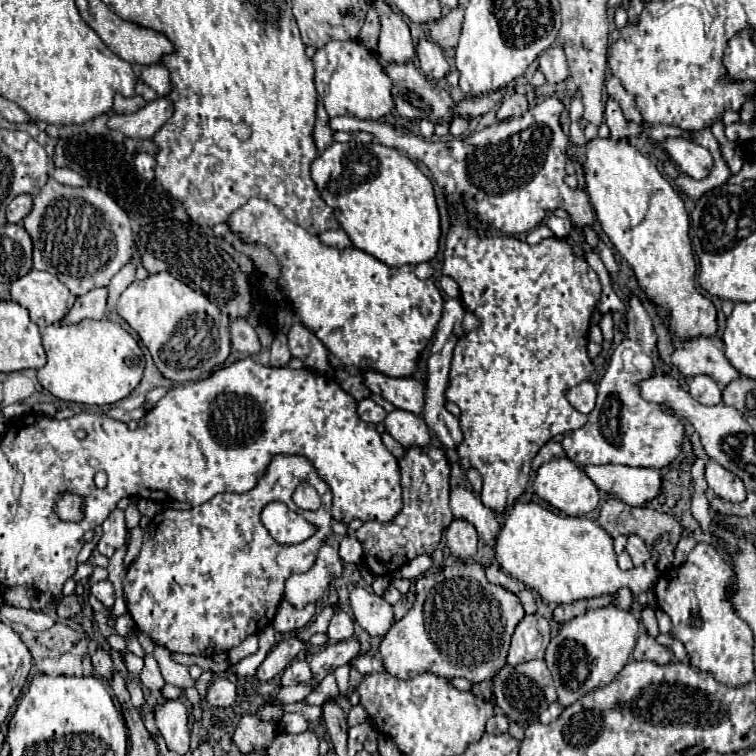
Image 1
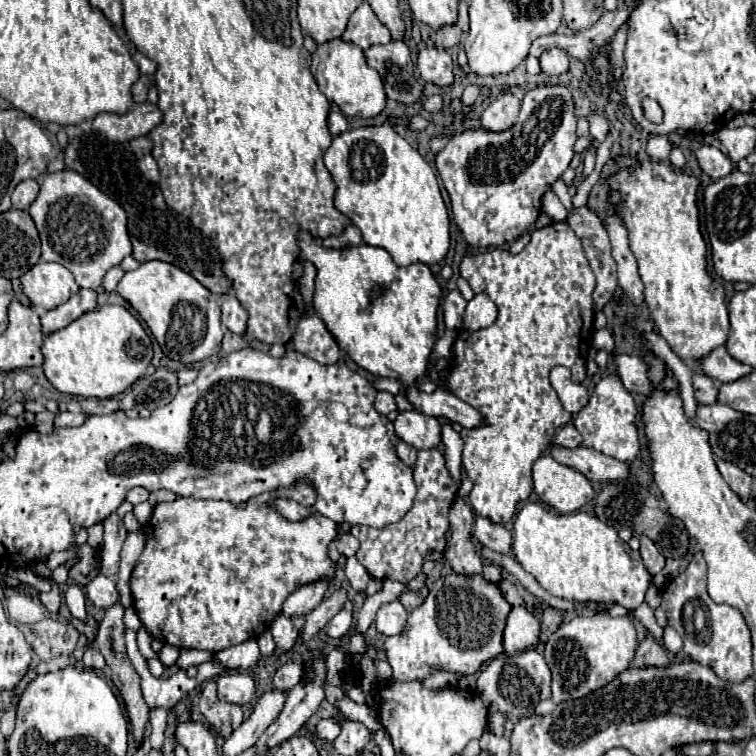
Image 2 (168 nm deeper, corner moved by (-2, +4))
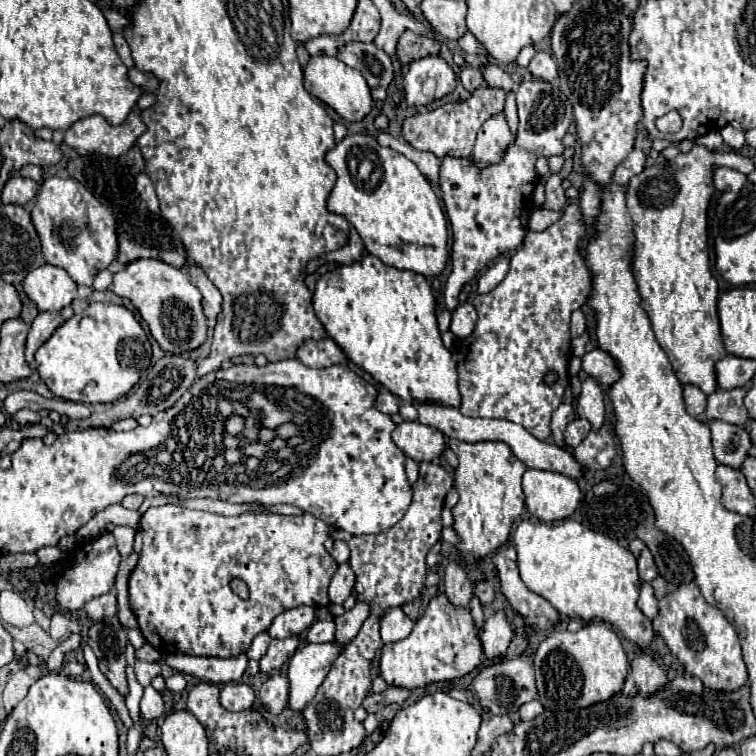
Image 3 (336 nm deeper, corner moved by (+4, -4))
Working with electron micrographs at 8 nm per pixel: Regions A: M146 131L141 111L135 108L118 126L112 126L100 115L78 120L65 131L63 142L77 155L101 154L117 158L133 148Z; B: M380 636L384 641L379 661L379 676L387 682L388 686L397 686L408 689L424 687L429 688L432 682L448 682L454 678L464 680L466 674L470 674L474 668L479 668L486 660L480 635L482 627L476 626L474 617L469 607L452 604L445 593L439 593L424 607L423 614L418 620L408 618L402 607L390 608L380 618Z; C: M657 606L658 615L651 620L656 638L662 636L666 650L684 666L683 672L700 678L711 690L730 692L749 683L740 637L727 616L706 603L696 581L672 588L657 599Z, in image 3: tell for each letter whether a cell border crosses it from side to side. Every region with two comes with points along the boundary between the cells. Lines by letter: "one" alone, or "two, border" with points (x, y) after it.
A: one
B: two, border (414, 621), (412, 629), (407, 636), (403, 639), (384, 644)
C: one

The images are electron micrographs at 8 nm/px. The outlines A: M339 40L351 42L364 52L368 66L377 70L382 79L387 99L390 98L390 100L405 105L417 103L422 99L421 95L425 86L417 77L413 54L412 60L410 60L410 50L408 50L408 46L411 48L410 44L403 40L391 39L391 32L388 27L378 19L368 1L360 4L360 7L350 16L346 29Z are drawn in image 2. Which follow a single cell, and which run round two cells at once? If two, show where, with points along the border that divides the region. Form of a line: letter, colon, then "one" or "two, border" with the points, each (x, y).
A: two, border (391, 39), (386, 43), (374, 43), (362, 50)

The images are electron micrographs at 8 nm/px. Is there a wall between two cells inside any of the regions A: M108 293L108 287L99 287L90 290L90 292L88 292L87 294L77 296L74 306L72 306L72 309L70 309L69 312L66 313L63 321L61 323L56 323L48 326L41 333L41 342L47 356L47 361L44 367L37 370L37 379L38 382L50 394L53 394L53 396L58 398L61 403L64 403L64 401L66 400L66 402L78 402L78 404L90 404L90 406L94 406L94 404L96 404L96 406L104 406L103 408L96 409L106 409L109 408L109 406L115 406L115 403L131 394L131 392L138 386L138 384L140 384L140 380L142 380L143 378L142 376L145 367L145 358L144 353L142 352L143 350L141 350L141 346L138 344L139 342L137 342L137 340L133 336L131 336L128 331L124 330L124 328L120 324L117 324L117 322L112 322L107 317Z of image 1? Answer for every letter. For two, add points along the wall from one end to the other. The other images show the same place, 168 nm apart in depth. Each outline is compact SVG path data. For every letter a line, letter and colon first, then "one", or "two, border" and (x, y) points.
A: two, border (106, 317), (102, 319), (81, 319), (76, 323), (62, 322)

